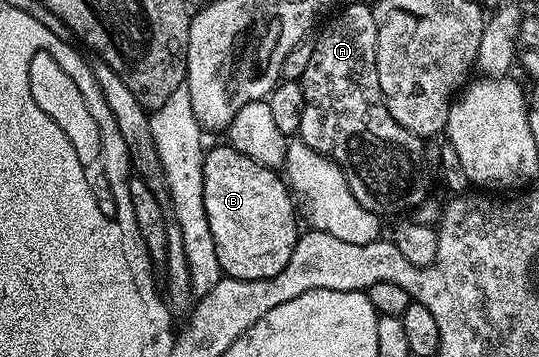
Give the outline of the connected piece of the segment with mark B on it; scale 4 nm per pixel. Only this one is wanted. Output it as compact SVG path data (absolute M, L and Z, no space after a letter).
M227 146L216 152L208 151L205 164L205 214L209 218L209 230L213 230L224 276L260 280L273 278L273 274L285 270L285 262L289 262L293 246L299 241L301 227L295 221L296 201L284 177L276 169L261 166Z

